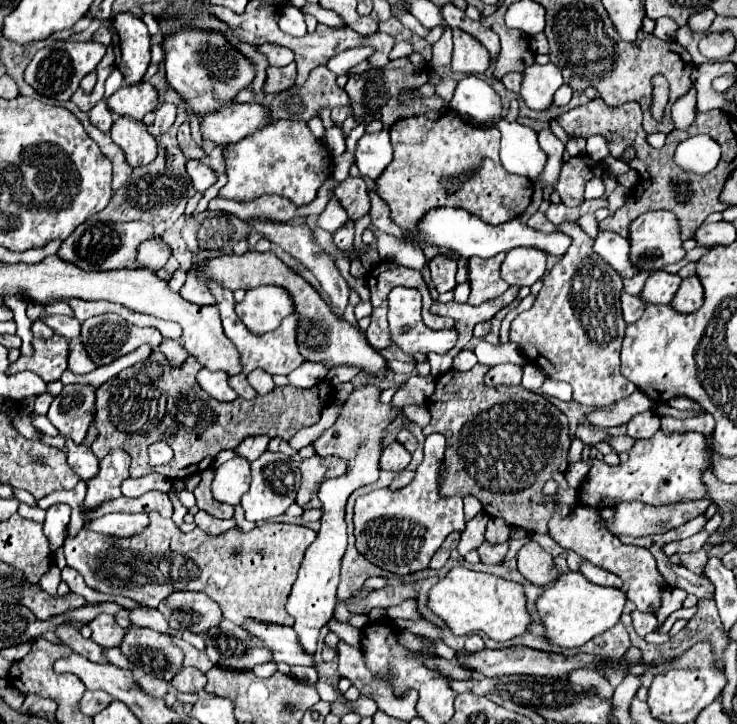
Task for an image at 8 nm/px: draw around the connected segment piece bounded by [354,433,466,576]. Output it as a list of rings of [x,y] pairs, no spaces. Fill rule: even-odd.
[[[440,433],[430,434],[424,442],[424,458],[416,470],[416,478],[406,488],[396,492],[380,488],[356,500],[356,548],[362,556],[372,560],[372,564],[398,576],[424,570],[446,536],[450,532],[464,530],[466,520],[462,512],[462,498],[440,498],[438,494],[440,464],[444,460],[445,450],[445,436]]]

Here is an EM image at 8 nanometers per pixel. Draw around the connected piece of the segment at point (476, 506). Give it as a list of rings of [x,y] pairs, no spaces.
[[[466,496],[464,498],[464,512],[466,512],[466,520],[472,520],[476,514],[482,512],[482,504],[476,498]]]

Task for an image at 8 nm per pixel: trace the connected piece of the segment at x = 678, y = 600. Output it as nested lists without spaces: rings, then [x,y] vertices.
[[[666,586],[666,588],[662,590],[660,606],[658,606],[658,610],[654,612],[656,618],[658,618],[658,626],[662,626],[662,624],[666,622],[666,618],[668,618],[672,612],[676,612],[676,610],[682,608],[682,602],[686,600],[686,596],[688,596],[688,594],[686,594],[684,590],[680,590],[680,588]]]

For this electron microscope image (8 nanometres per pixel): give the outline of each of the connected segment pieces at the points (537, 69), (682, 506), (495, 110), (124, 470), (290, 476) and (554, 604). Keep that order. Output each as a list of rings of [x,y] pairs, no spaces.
[[[532,64],[522,74],[520,96],[532,110],[548,110],[554,92],[562,86],[562,74],[554,64]]]
[[[700,498],[692,502],[674,502],[664,506],[624,502],[624,504],[618,504],[614,520],[604,524],[614,534],[626,534],[626,536],[664,534],[696,518],[698,514],[704,514],[710,504],[712,504],[710,498]]]
[[[464,76],[458,82],[448,106],[476,120],[490,120],[500,116],[500,96],[492,90],[490,84],[476,76]]]
[[[112,450],[100,460],[100,470],[88,480],[88,494],[84,506],[94,510],[106,500],[122,496],[121,485],[129,477],[130,456],[124,450]]]
[[[266,450],[258,460],[254,460],[250,464],[250,470],[252,470],[250,490],[242,496],[242,502],[240,502],[240,506],[246,512],[246,520],[266,522],[266,520],[276,518],[276,516],[280,516],[288,510],[288,506],[294,502],[296,490],[300,486],[300,468],[298,468],[298,464],[300,464],[298,460],[294,460],[286,454],[270,452],[270,450]]]
[[[566,572],[536,600],[536,612],[544,626],[544,638],[560,648],[580,648],[590,638],[610,630],[622,616],[626,592],[588,582],[580,572]]]

